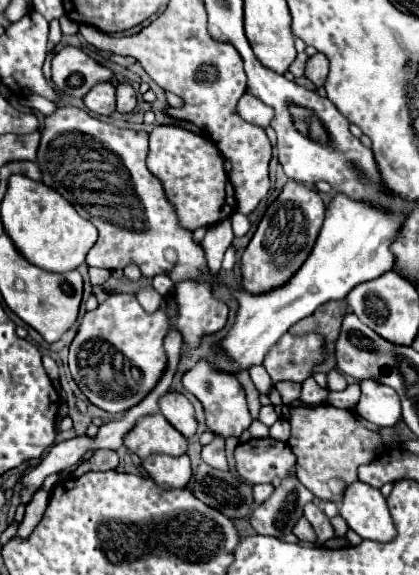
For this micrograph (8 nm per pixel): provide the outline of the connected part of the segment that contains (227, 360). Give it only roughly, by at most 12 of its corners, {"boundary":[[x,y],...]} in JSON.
{"boundary":[[334,195],[284,285],[236,293],[216,367],[260,365],[294,323],[392,269],[400,213]]}

